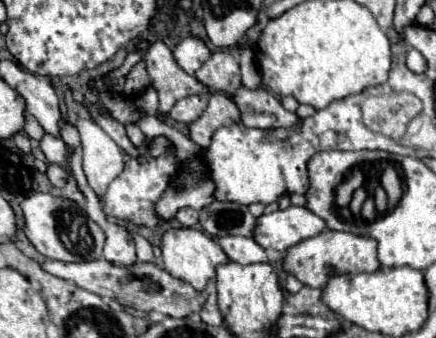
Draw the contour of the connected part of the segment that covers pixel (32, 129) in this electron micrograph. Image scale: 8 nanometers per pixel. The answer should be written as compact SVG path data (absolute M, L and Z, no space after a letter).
M25 113L25 129L23 129L31 139L37 139L39 141L39 137L43 137L43 127L35 121L35 117L31 115L31 113Z

